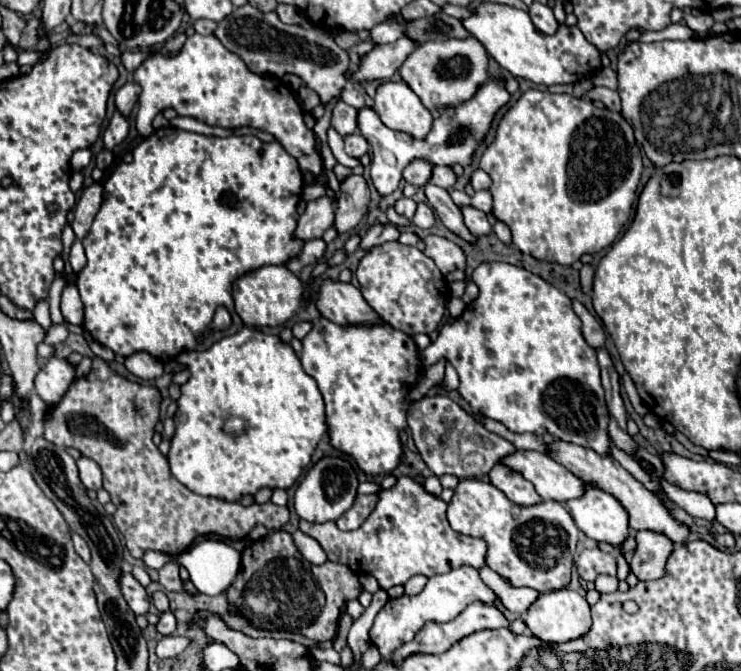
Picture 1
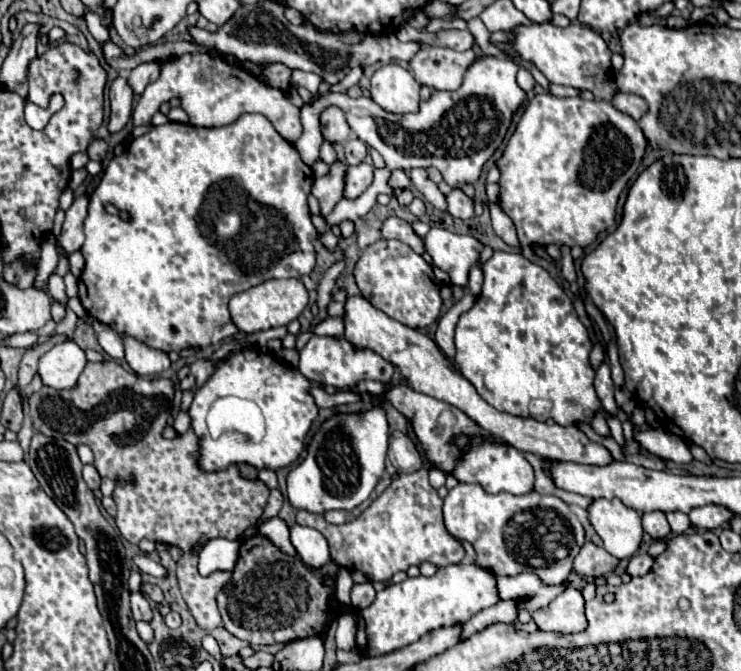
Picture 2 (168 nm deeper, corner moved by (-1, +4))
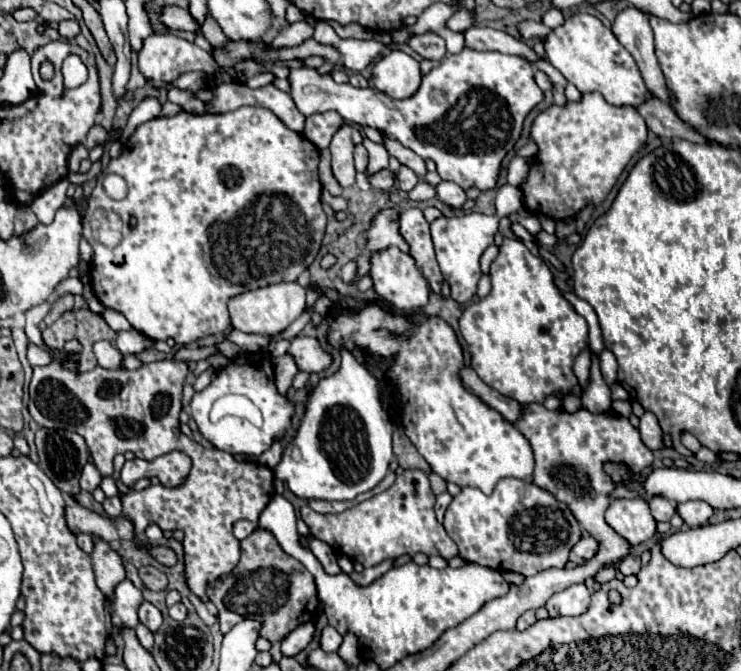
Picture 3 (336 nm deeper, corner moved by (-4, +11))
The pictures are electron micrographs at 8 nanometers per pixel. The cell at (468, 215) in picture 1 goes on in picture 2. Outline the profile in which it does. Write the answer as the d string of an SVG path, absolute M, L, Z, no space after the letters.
M454 189L450 195L446 195L446 199L448 199L448 213L452 217L460 217L464 221L474 217L474 201L462 189Z

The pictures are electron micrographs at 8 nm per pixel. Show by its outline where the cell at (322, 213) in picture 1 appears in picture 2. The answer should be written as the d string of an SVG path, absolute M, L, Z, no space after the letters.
M336 161L330 169L330 173L326 177L320 177L314 181L312 185L312 195L318 199L320 203L320 215L326 217L334 205L342 199L342 189L344 189L344 171L346 167Z

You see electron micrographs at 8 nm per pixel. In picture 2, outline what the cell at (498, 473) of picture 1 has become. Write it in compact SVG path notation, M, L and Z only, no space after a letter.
M458 437L456 443L464 449L464 457L458 461L456 469L452 471L452 475L460 483L478 483L484 487L486 493L506 491L512 495L526 495L526 493L534 491L534 469L518 449L504 447L498 443L478 441L478 439L470 441L464 437Z

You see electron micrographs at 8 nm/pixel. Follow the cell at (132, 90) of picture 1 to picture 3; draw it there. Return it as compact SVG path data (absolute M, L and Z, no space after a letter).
M165 32L165 34L151 34L143 42L143 48L139 52L139 70L143 72L143 76L147 80L167 84L167 82L173 82L181 74L191 72L191 70L201 70L205 74L213 74L217 70L217 62L211 54L201 50L197 44L191 44L185 38L179 38L171 32Z

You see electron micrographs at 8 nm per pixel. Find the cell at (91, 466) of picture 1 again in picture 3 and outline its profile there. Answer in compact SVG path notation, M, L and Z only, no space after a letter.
M87 464L87 466L83 468L83 472L81 472L81 480L79 480L81 490L93 492L99 484L101 484L101 474L99 474L99 470L97 470L93 464Z

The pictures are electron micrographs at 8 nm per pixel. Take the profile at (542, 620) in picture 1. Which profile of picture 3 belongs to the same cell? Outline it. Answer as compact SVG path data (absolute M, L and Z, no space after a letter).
M575 584L563 592L551 596L545 604L549 616L581 616L589 608L589 590L585 584Z

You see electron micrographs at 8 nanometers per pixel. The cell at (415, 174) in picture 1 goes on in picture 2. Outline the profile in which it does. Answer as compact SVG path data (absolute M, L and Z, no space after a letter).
M392 171L392 175L390 175L390 185L392 185L396 191L408 189L410 183L412 183L412 181L408 179L408 173L404 173L404 171Z

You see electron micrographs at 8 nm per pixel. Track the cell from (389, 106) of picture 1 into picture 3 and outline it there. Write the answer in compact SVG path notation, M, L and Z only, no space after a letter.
M391 50L373 66L371 82L377 90L395 100L409 98L421 84L419 62L401 50Z

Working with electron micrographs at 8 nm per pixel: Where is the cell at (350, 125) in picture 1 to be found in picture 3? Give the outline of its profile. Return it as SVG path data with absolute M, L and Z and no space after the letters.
M321 112L315 116L307 116L303 136L311 140L319 150L323 150L329 146L333 134L339 130L341 124L343 118L337 112Z

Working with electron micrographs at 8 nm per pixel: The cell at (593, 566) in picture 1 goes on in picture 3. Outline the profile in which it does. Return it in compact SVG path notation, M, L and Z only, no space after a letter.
M583 534L583 538L573 546L573 550L571 550L571 554L569 554L569 560L571 560L573 564L583 564L585 560L589 560L589 558L595 556L597 548L599 548L597 540Z

